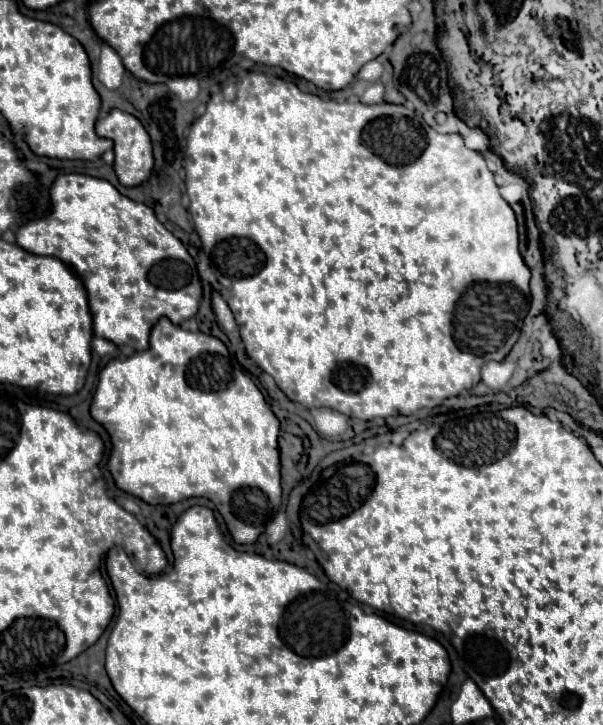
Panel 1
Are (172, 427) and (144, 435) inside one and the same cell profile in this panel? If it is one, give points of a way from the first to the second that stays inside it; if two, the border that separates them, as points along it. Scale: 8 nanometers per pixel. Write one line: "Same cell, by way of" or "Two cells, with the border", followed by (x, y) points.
Same cell, by way of (169, 434)

